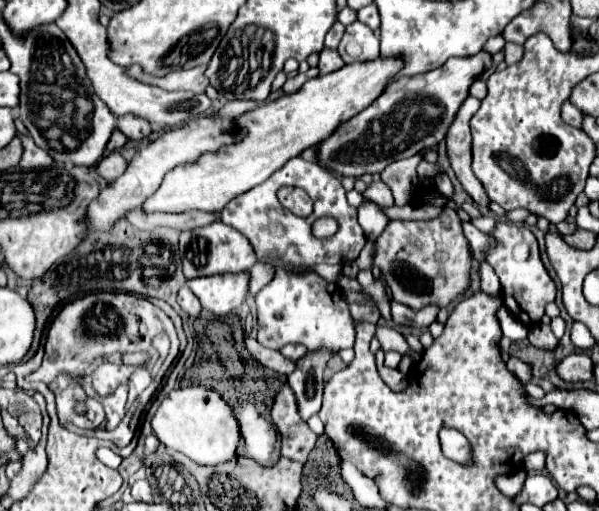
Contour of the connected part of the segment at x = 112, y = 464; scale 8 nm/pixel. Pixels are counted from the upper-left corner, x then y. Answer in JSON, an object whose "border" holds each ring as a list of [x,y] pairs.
{"border":[[[99,448],[97,450],[97,458],[105,464],[105,466],[109,466],[109,468],[119,468],[119,464],[121,464],[121,456],[117,456],[115,452],[111,452],[109,448]]]}

